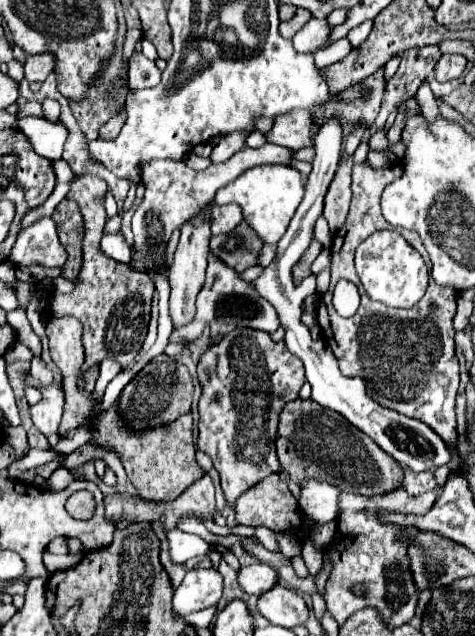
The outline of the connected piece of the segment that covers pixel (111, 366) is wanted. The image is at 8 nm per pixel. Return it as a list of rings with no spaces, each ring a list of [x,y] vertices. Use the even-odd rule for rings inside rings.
[[[105,359],[101,363],[101,375],[97,379],[97,385],[95,385],[95,391],[93,391],[93,397],[101,397],[103,389],[107,387],[107,383],[119,373],[119,363],[115,363],[115,359]]]

